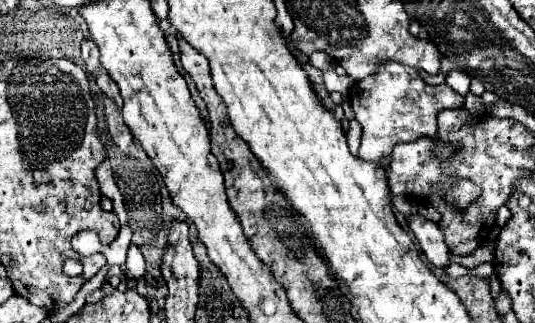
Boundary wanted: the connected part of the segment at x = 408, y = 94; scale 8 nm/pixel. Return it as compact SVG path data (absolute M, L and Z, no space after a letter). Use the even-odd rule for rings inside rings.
M388 64L382 72L360 80L350 88L348 98L356 120L362 124L362 144L358 156L378 166L383 158L391 156L398 142L414 142L420 136L436 136L436 116L440 110L464 106L464 98L446 82L430 86L416 74L414 68L400 64Z

